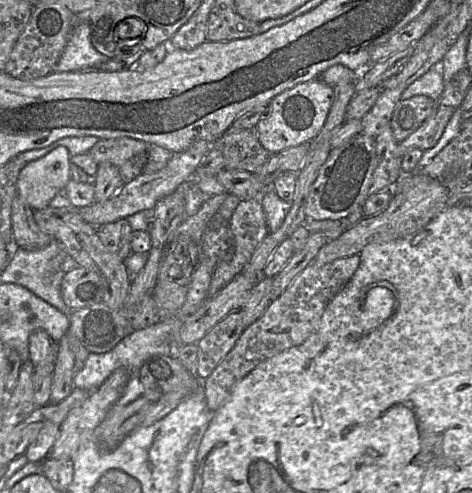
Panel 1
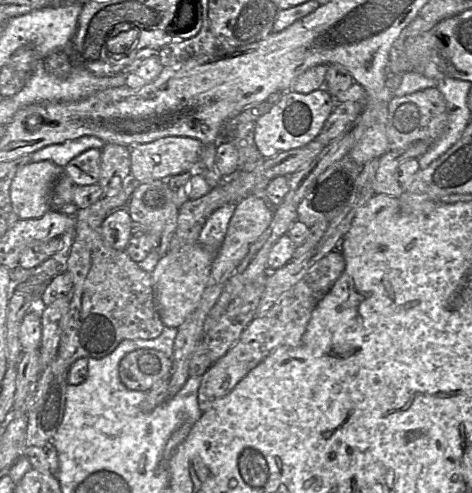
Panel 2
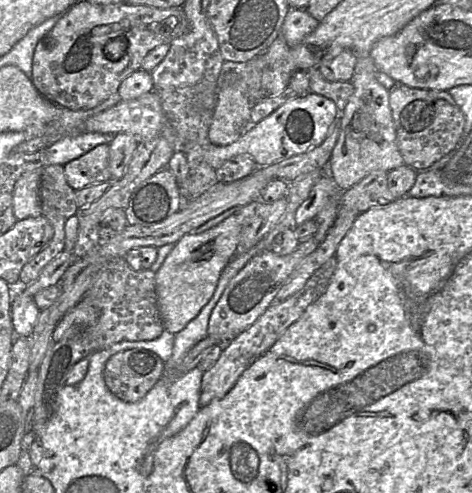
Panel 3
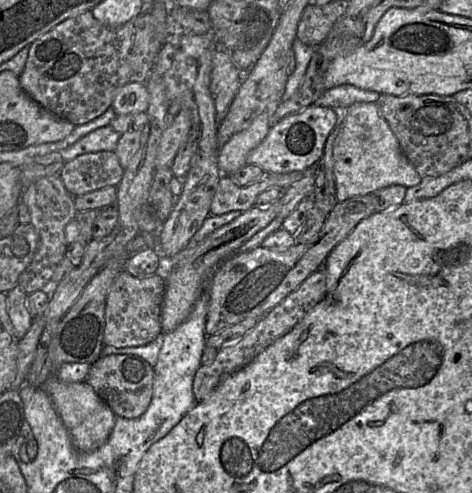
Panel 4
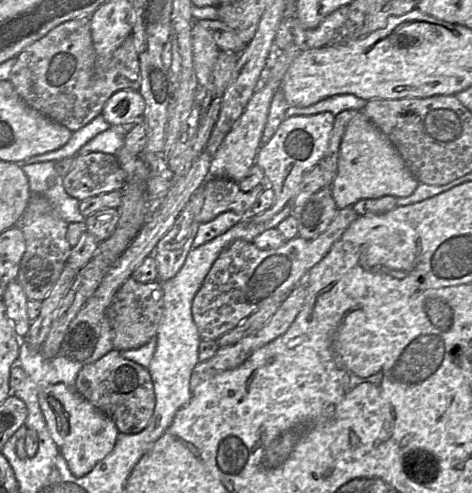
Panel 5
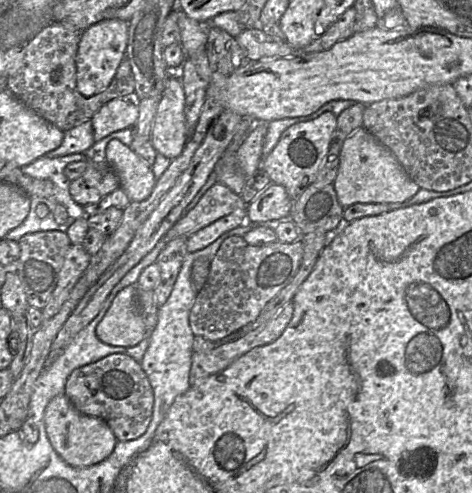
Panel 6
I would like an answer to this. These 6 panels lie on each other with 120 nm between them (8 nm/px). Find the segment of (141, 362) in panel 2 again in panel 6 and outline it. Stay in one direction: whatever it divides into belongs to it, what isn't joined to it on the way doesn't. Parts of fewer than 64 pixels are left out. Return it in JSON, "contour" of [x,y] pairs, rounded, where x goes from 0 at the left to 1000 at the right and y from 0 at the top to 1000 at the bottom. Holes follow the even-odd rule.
{"contour":[[[242,716],[157,748],[142,767],[136,799],[169,838],[218,850],[250,895],[290,890],[320,854],[322,785],[297,736],[265,716]]]}

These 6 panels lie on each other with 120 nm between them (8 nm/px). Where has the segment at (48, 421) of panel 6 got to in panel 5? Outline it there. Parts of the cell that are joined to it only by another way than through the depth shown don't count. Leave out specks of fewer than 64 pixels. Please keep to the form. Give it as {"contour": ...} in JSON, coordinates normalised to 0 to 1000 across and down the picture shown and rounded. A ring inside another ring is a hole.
{"contour":[[[133,777],[97,783],[83,791],[81,811],[102,874],[157,966],[186,961],[242,909],[252,878],[244,858],[157,785]]]}

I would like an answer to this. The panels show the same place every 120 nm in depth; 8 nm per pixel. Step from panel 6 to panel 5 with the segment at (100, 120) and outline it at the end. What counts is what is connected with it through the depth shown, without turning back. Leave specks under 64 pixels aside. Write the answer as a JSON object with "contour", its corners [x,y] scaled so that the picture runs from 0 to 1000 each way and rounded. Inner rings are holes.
{"contour":[[[252,183],[222,209],[212,233],[233,256],[303,247],[307,205],[292,183]]]}

